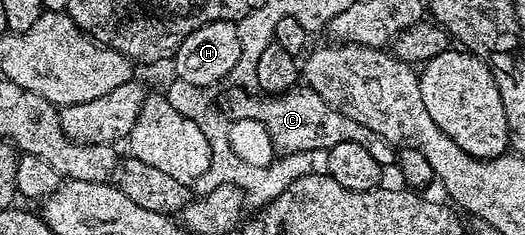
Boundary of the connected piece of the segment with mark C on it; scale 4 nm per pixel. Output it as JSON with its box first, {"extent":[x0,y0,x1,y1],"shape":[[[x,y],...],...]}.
{"extent":[233,87,395,167],"shape":[[[295,87],[287,93],[257,95],[258,97],[249,97],[242,92],[246,91],[238,91],[234,97],[233,116],[262,121],[279,154],[310,152],[314,155],[319,152],[318,149],[329,151],[336,147],[336,143],[360,143],[360,147],[364,147],[364,151],[368,151],[368,155],[372,155],[378,165],[389,167],[395,164],[395,146],[376,135],[376,131],[364,127],[364,123],[356,123],[356,119],[344,115],[344,111],[336,111],[336,107],[324,103],[324,99],[320,99],[320,95],[316,95],[316,91],[309,87]]]}

